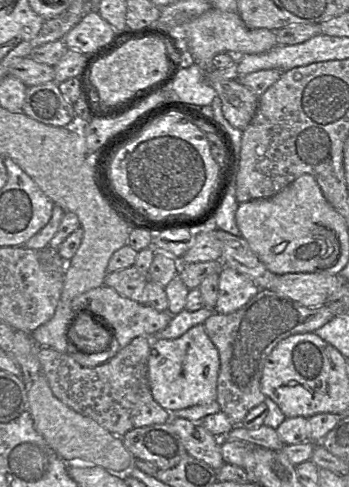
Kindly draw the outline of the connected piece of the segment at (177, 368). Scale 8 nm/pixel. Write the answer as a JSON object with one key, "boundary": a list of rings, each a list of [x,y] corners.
{"boundary":[[[198,324],[176,339],[152,339],[148,380],[154,400],[169,412],[216,400],[220,360],[204,325]]]}

